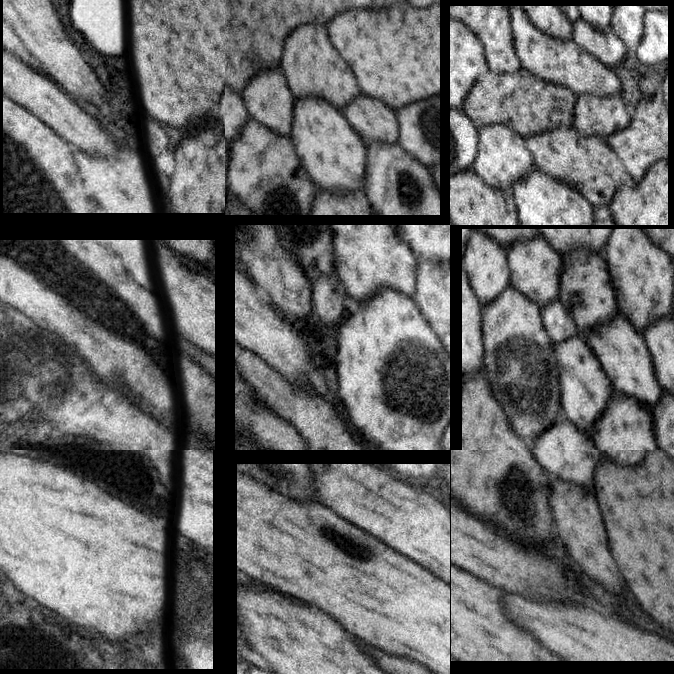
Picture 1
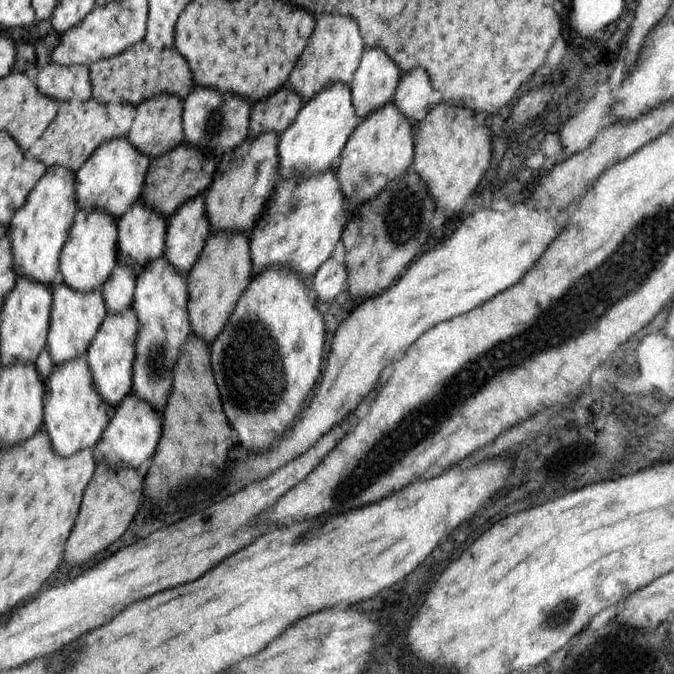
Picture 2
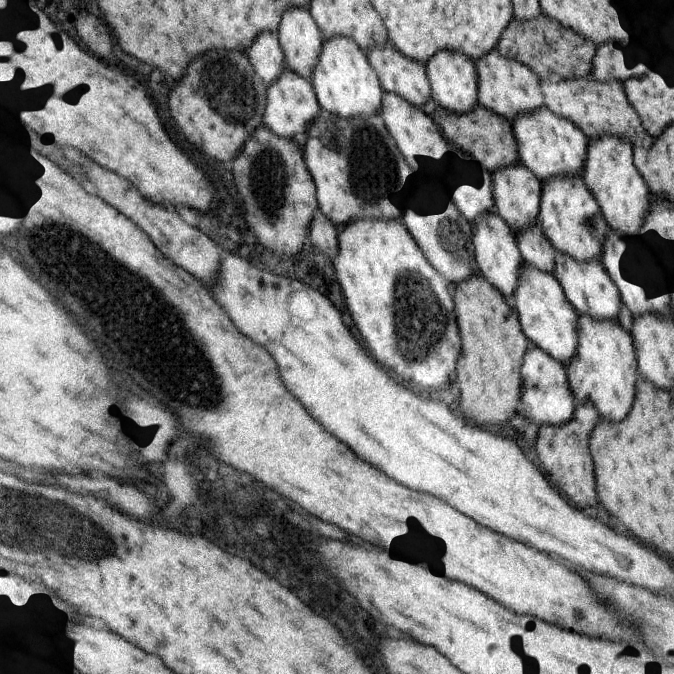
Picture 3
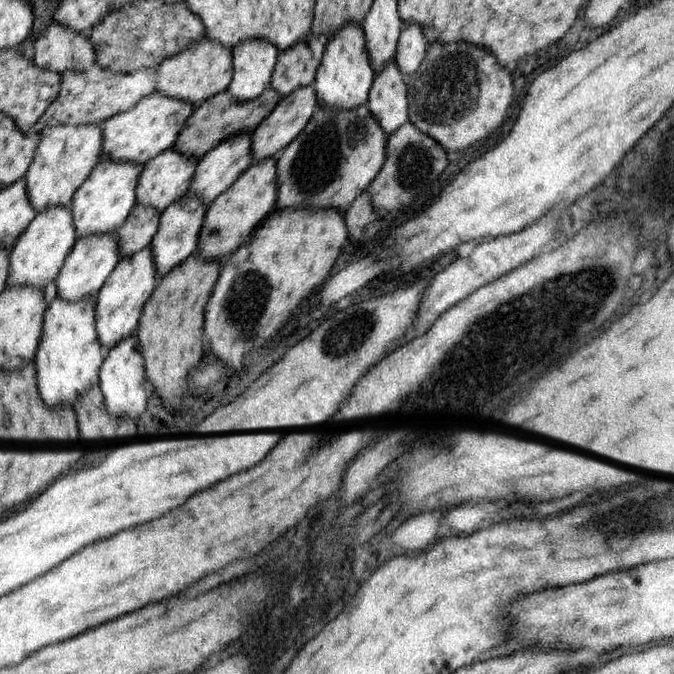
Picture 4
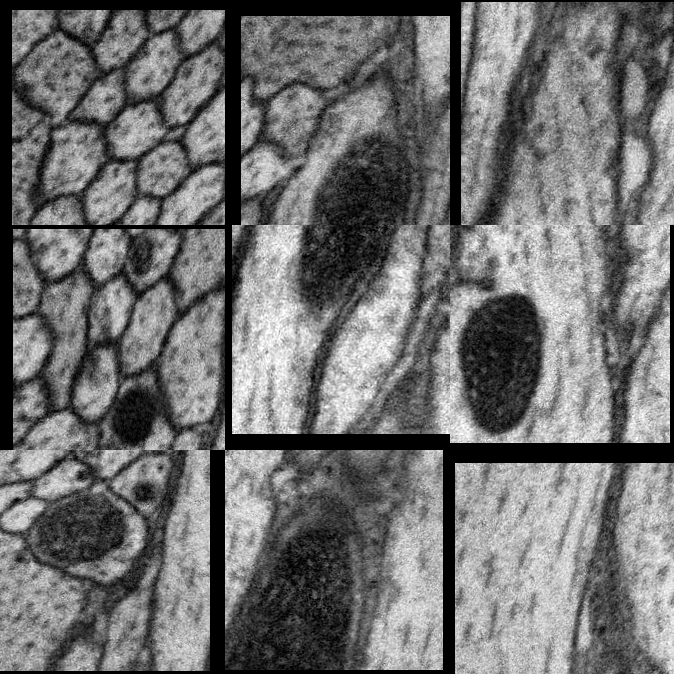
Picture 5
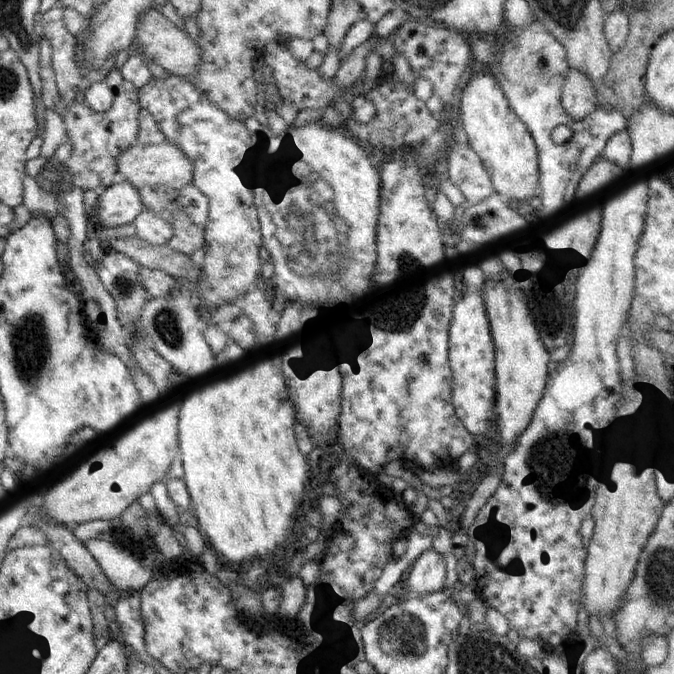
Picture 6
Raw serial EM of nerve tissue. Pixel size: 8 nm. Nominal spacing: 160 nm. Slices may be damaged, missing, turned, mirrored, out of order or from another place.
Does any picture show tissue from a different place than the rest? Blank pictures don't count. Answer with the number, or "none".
6

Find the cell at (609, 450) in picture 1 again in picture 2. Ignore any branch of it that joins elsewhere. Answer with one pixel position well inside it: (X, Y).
(75, 415)

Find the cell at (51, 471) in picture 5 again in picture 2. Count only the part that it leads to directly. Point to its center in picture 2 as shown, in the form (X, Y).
(379, 149)

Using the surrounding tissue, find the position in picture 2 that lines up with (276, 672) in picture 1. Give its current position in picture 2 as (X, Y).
(396, 667)

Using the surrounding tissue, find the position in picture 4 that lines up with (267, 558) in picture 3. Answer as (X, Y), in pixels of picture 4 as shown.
(393, 538)

